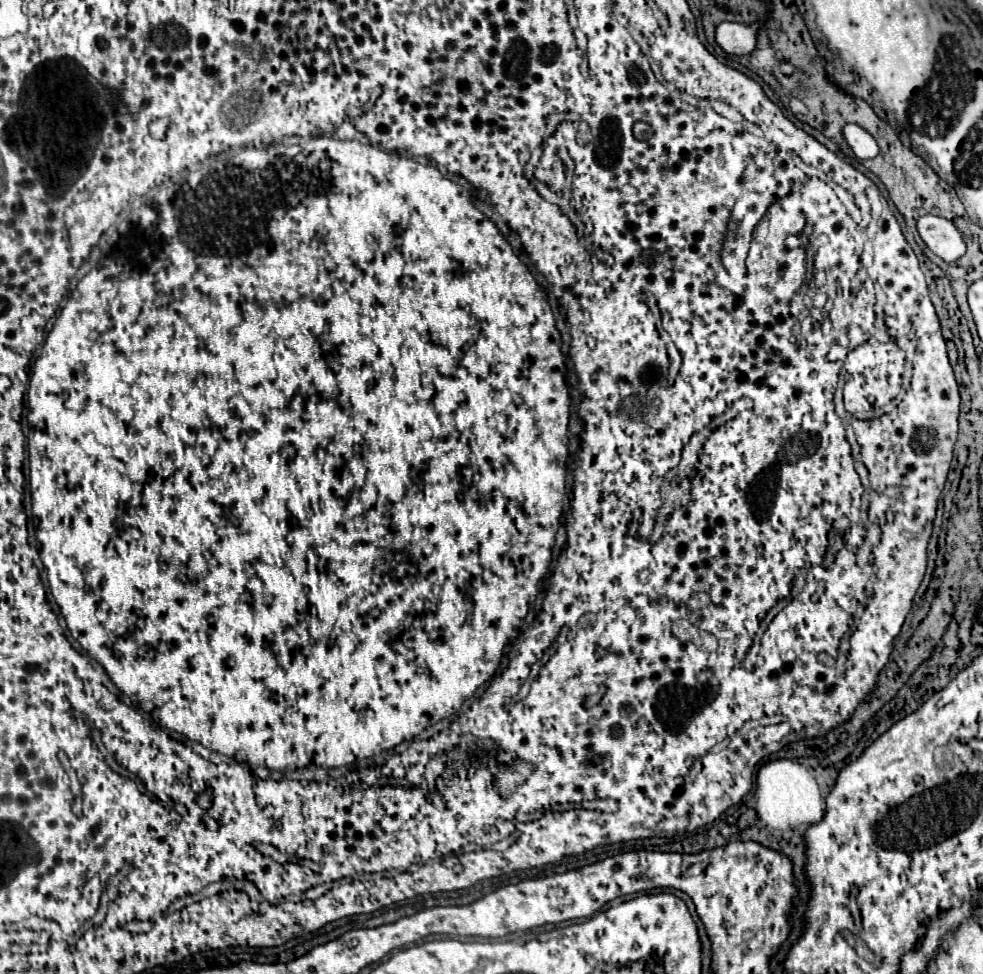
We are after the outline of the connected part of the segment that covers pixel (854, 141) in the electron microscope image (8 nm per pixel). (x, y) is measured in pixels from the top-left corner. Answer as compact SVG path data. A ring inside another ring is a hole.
M846 123L842 129L842 135L858 159L874 159L878 155L878 145L874 137L866 133L862 127L854 123Z

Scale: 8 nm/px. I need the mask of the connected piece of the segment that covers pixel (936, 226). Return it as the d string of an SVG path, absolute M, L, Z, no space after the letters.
M924 215L916 223L918 233L926 247L936 253L942 261L954 263L966 253L966 245L958 229L944 217L938 215Z

